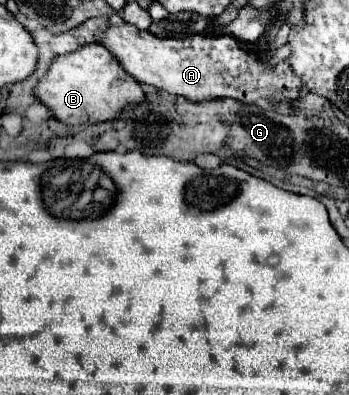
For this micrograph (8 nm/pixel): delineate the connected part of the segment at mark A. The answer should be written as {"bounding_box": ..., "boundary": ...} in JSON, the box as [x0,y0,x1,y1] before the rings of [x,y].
{"bounding_box":[97,24,301,112],"boundary":[[[133,24],[107,26],[97,32],[97,42],[105,46],[121,68],[141,84],[155,86],[169,94],[185,96],[191,102],[213,98],[235,98],[247,104],[257,104],[265,110],[291,112],[293,102],[299,100],[301,80],[293,74],[287,60],[277,68],[267,68],[253,52],[245,50],[235,38],[201,34],[193,38],[157,38],[149,32],[137,30]]]}

